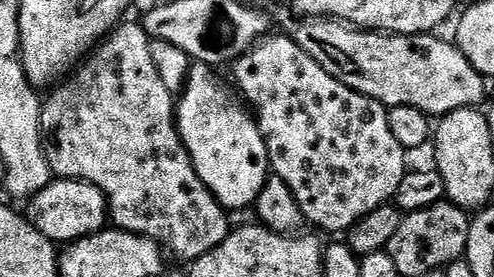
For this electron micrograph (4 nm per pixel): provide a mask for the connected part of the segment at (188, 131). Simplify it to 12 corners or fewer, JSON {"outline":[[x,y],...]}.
{"outline":[[192,63],[179,136],[228,210],[269,178],[256,117]]}

